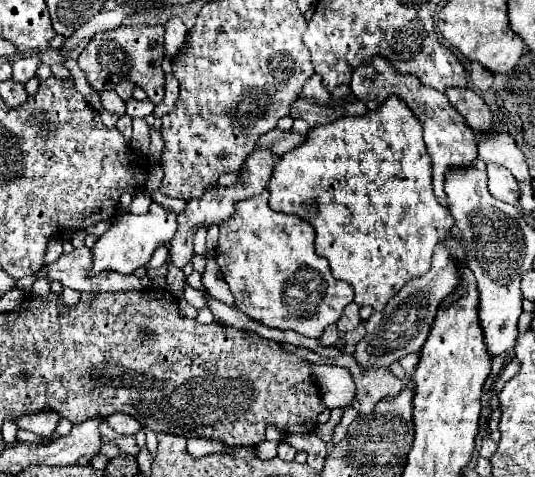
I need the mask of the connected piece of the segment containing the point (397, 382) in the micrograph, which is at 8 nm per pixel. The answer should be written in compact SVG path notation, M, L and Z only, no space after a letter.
M290 343L279 344L286 351L297 355L303 360L347 367L351 371L357 389L355 397L351 401L351 407L357 409L359 413L371 411L379 399L397 395L409 383L409 379L397 379L389 369L387 371L367 371L367 373L363 373L363 369L357 365L352 355L341 354L333 359L324 359L306 348L295 347Z

